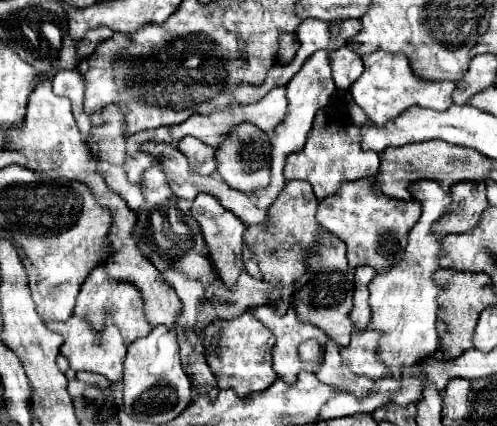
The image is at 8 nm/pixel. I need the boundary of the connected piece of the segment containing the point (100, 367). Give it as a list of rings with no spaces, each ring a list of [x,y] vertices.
[[[68,318],[64,324],[52,324],[50,328],[64,336],[64,344],[62,344],[60,352],[70,360],[72,370],[76,370],[76,372],[78,370],[88,370],[88,372],[102,374],[114,384],[122,378],[122,364],[124,364],[126,344],[124,344],[120,332],[112,326],[112,318],[106,320],[106,328],[102,332],[102,344],[94,344],[94,332],[82,318]]]

